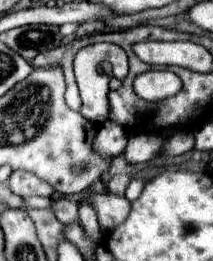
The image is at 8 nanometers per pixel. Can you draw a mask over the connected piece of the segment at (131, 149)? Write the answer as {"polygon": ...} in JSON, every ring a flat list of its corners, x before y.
{"polygon":[[144,132,130,134,128,144,124,148,124,158,130,164,148,162,148,160,156,158,158,152,162,152,162,142,164,142,164,136,144,134]]}

